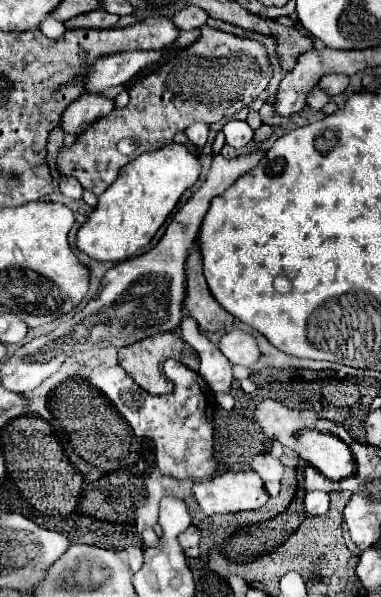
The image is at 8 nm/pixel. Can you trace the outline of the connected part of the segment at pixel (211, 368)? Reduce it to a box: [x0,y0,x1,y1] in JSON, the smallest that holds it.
[179,316,233,392]

